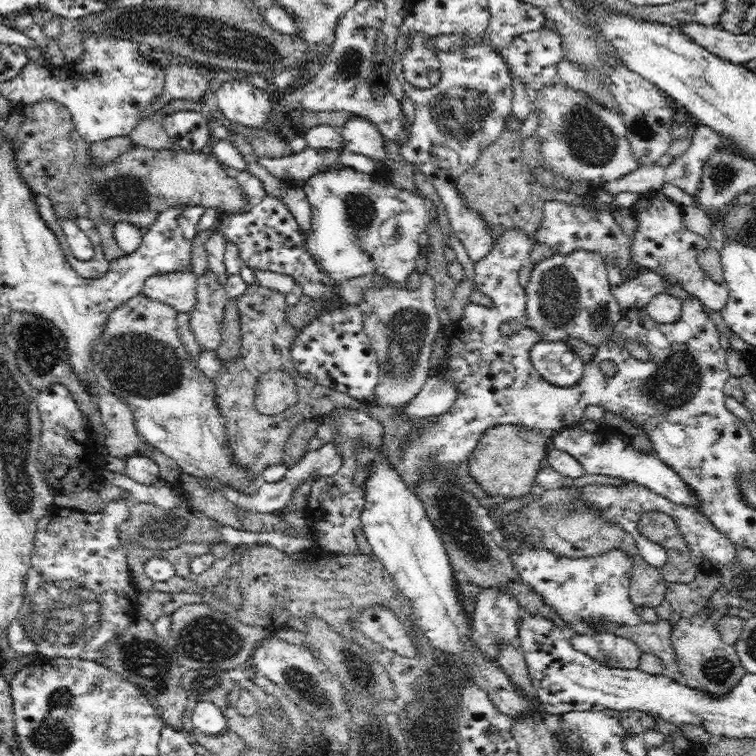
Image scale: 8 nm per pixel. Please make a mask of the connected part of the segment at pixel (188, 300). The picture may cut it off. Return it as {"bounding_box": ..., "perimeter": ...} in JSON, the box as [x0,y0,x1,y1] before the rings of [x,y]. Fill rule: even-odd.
{"bounding_box":[142,268,197,313],"perimeter":[[[193,268],[154,274],[145,282],[142,293],[152,300],[173,306],[178,313],[189,313],[195,305],[197,276]]]}

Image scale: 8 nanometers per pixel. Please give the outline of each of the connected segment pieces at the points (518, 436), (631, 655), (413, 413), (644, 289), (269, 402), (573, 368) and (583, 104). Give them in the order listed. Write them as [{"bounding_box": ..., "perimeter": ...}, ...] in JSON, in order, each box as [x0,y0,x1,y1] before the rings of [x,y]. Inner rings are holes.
[{"bounding_box":[468,425,549,500],"perimeter":[[[498,425],[488,429],[475,449],[468,455],[469,474],[476,484],[479,484],[491,498],[506,500],[521,498],[532,492],[538,470],[541,470],[545,461],[545,454],[549,448],[546,443],[546,433],[533,429],[530,431],[524,425]]]},{"bounding_box":[571,632,643,669],"perimeter":[[[611,632],[575,634],[571,643],[578,652],[583,652],[598,664],[611,668],[638,669],[643,653],[631,640]]]},{"bounding_box":[402,373,456,419],"perimeter":[[[432,373],[422,390],[402,407],[404,419],[419,419],[444,414],[456,400],[456,387],[450,379]]]},{"bounding_box":[612,269,672,312],"perimeter":[[[642,269],[633,280],[625,281],[620,286],[612,286],[612,295],[625,312],[627,309],[645,307],[651,298],[665,293],[666,288],[672,285],[670,279],[663,278],[652,270]]]},{"bounding_box":[255,369,297,416],"perimeter":[[[274,369],[259,376],[255,386],[255,405],[260,414],[275,416],[296,401],[297,388],[287,372]]]},{"bounding_box":[530,341,585,386],"perimeter":[[[541,341],[532,345],[530,358],[544,380],[558,386],[574,386],[582,378],[585,363],[566,341]]]},{"bounding_box":[531,82,640,189],"perimeter":[[[557,82],[531,96],[531,110],[540,113],[540,124],[534,135],[542,143],[542,167],[564,176],[564,179],[588,182],[592,189],[604,186],[604,183],[623,177],[640,166],[640,161],[634,157],[630,141],[628,141],[627,126],[624,118],[618,109],[610,110],[606,105],[600,104],[597,100],[590,98],[581,90],[564,88]]]}]

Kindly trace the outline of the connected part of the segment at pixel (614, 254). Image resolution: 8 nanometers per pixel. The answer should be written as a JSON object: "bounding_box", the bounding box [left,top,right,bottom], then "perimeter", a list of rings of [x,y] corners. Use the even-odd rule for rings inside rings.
{"bounding_box":[534,200,632,271],"perimeter":[[[548,200],[544,202],[543,220],[534,241],[551,246],[555,253],[560,254],[569,254],[576,250],[597,253],[607,265],[616,261],[620,271],[626,270],[632,261],[631,239],[616,225],[609,208],[575,206],[571,203]]]}

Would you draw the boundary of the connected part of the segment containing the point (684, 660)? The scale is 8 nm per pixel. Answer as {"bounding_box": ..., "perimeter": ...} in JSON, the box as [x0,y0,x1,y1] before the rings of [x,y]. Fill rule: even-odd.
{"bounding_box":[671,604,747,697],"perimeter":[[[730,604],[711,614],[704,608],[690,618],[680,618],[671,628],[672,646],[675,648],[678,667],[682,673],[681,681],[685,686],[716,697],[729,694],[747,674],[735,645],[726,644],[717,629],[718,620],[729,615],[729,608]]]}

